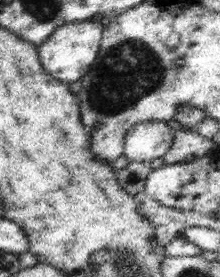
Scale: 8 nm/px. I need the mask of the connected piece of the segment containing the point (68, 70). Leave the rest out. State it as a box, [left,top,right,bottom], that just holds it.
[37,20,103,85]

